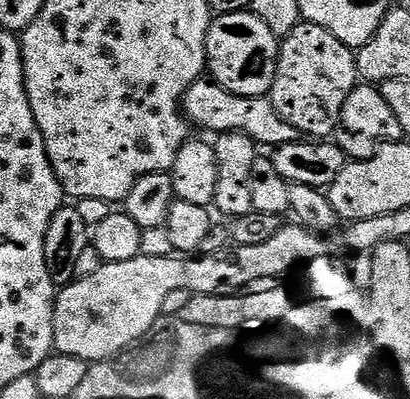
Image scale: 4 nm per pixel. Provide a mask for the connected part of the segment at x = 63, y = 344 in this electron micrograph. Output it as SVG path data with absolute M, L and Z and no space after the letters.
M297 222L291 225L291 228L279 227L278 233L268 238L268 242L260 242L256 246L234 246L211 256L198 254L193 258L183 258L175 254L164 258L148 258L140 255L128 262L103 263L102 267L92 274L77 277L57 293L54 302L54 352L60 356L80 358L87 362L108 360L139 343L142 337L148 334L150 327L162 316L164 298L168 298L172 290L188 290L196 296L238 294L263 282L277 281L274 280L277 276L282 276L293 268L301 269L316 258L339 255L337 235L313 232L311 228L304 228Z

